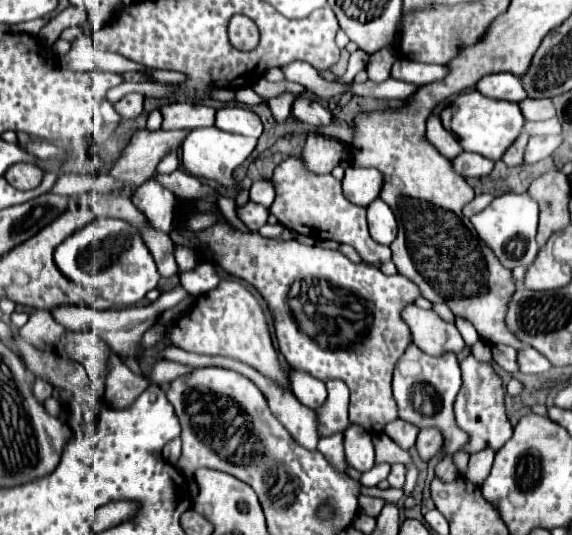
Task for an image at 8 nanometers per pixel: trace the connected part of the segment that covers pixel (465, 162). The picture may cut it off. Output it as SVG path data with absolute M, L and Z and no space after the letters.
M461 152L457 158L451 160L455 174L463 178L481 178L493 170L493 162L471 152Z

